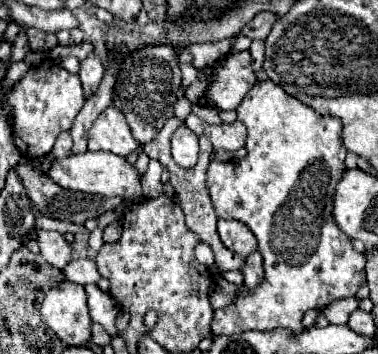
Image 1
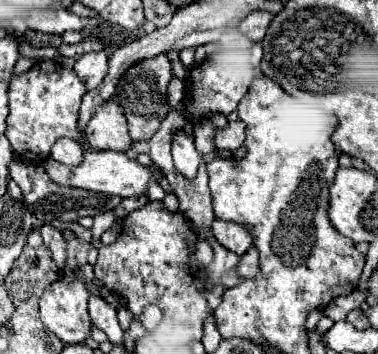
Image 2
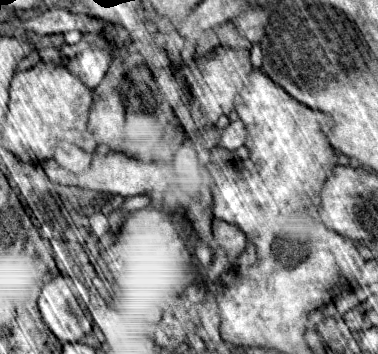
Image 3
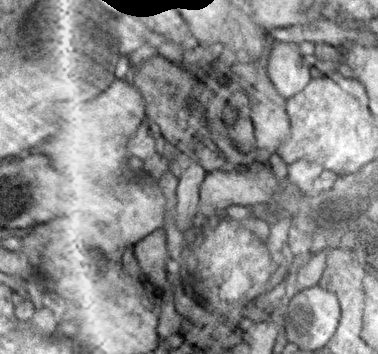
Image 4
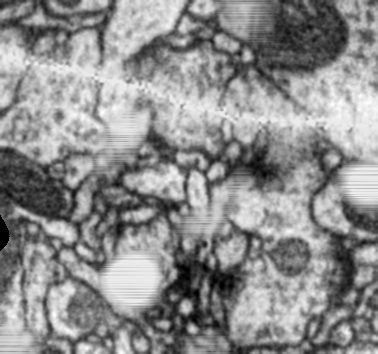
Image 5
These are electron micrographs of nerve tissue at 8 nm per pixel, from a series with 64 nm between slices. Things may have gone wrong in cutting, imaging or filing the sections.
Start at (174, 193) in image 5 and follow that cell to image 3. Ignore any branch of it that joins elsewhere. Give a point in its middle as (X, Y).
(126, 176)

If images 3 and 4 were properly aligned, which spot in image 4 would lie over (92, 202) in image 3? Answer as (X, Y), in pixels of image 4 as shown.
(285, 212)

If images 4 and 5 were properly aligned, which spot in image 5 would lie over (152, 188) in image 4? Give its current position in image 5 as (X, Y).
(232, 180)

